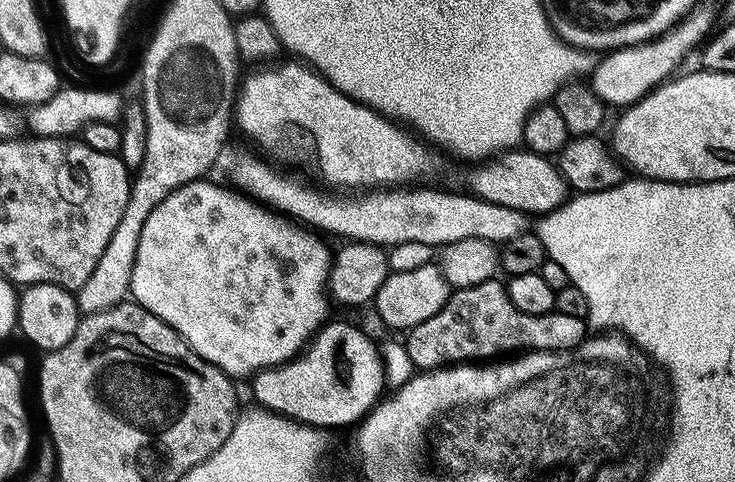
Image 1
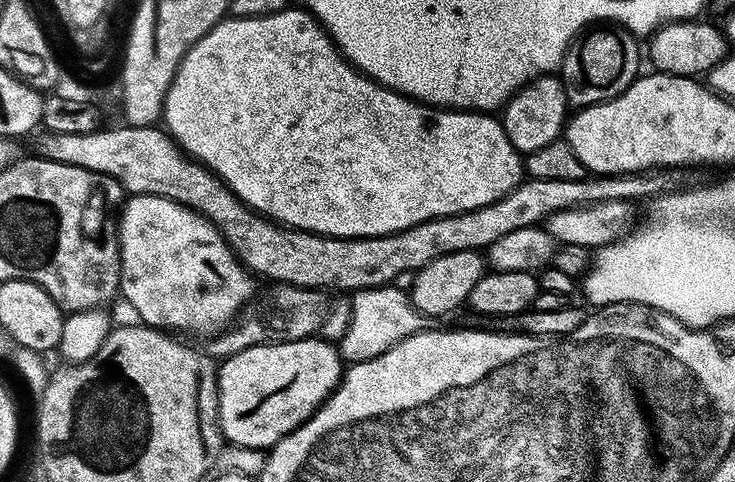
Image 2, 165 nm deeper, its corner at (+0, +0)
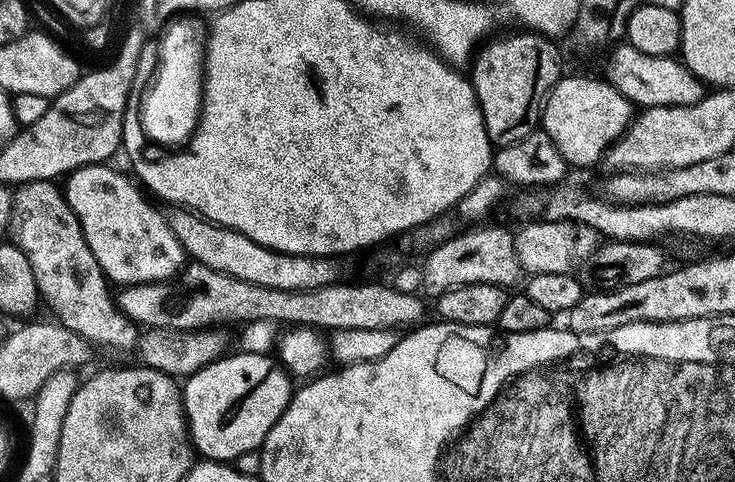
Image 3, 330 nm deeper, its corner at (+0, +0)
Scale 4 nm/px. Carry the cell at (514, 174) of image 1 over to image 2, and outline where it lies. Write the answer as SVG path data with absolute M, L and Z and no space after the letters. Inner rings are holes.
M289 6L280 12L271 12L268 16L225 18L221 20L220 23L214 25L213 28L211 28L210 31L184 55L183 60L180 61L180 65L176 71L176 77L173 78L172 85L168 87L168 93L164 96L162 124L168 135L171 136L189 156L205 164L205 166L246 206L250 206L255 212L259 212L262 216L267 216L269 220L275 220L277 224L283 224L285 228L297 228L303 232L313 232L319 236L362 238L363 236L385 236L386 234L401 232L410 226L418 226L427 220L442 218L443 216L453 216L459 212L469 212L475 208L486 206L490 202L498 202L498 198L510 194L510 190L514 190L526 176L525 161L522 159L521 153L517 152L514 145L511 144L510 138L507 137L506 130L495 115L487 112L469 112L458 108L433 108L431 104L424 104L420 100L411 100L411 98L404 96L400 92L384 88L381 84L377 84L375 80L371 80L368 76L365 76L363 72L359 72L354 65L348 63L336 48L336 43L328 37L328 32L323 26L311 16L308 9L299 6Z

